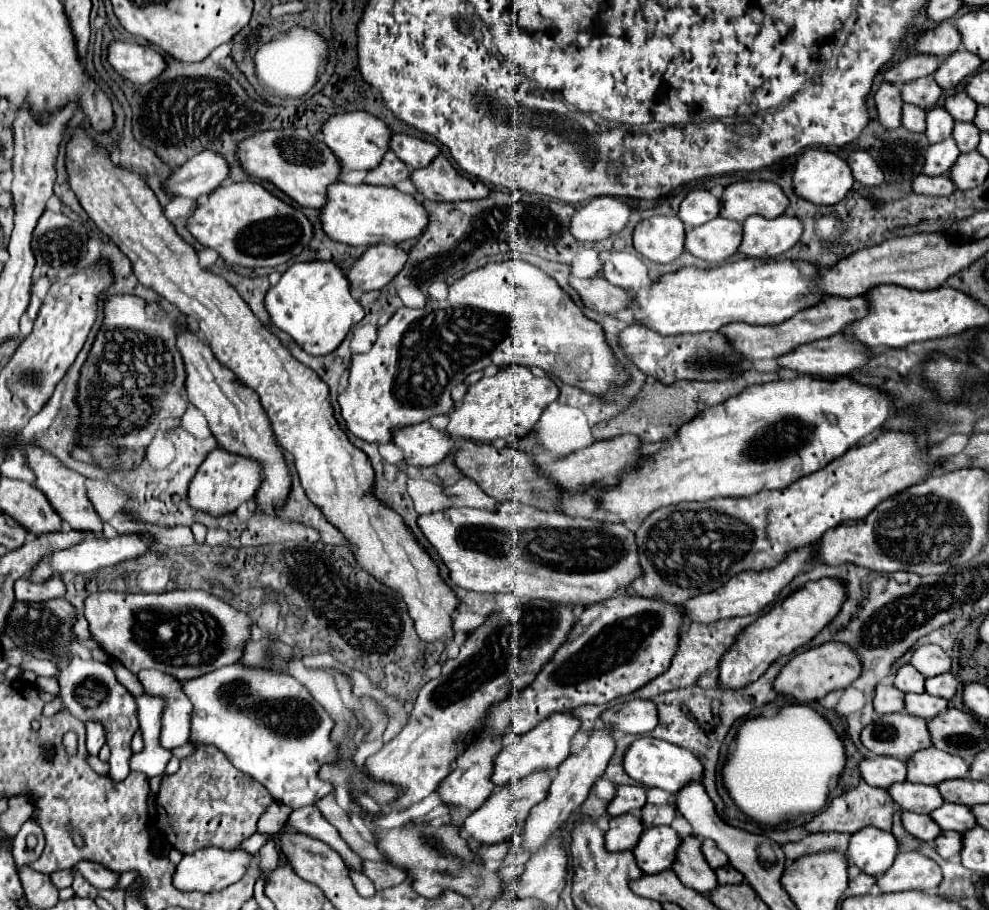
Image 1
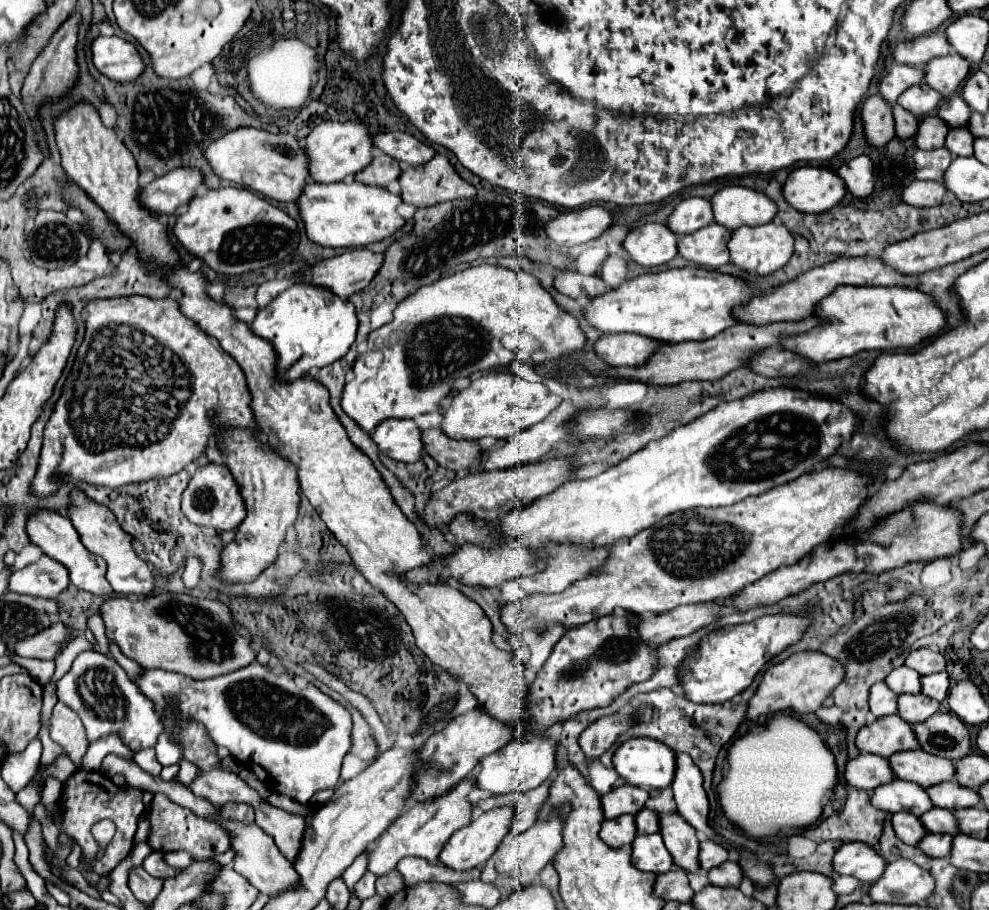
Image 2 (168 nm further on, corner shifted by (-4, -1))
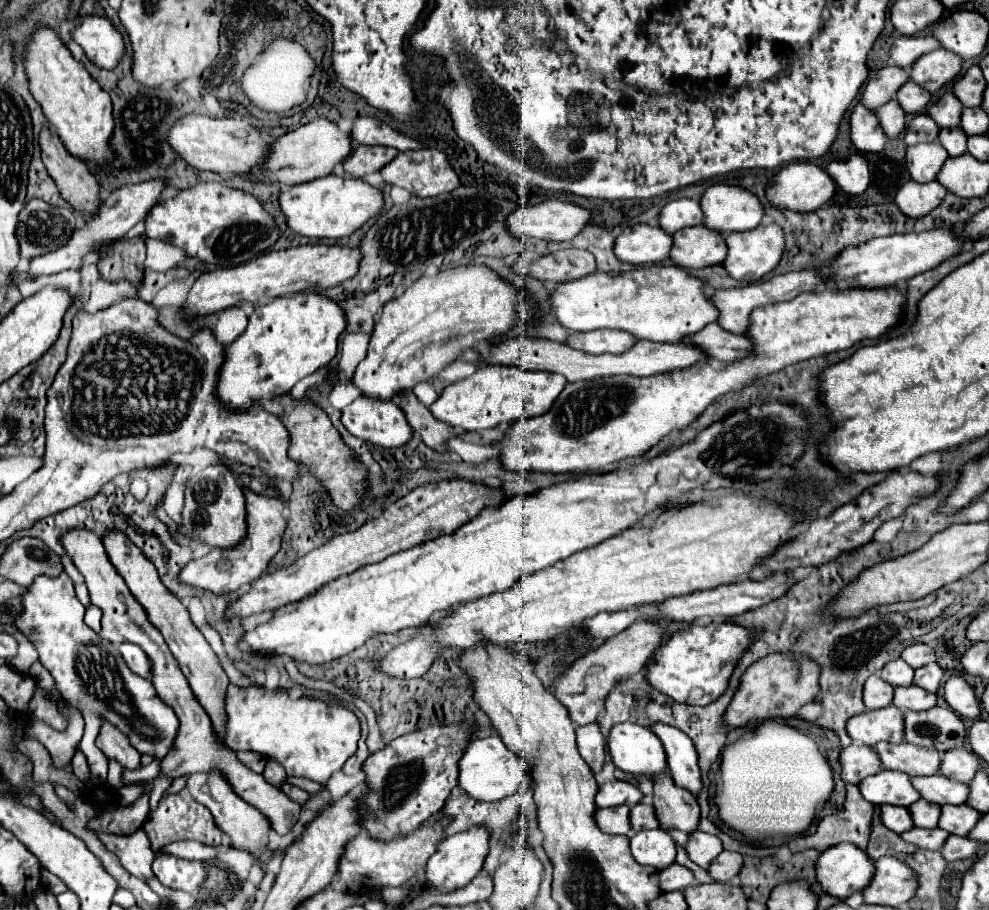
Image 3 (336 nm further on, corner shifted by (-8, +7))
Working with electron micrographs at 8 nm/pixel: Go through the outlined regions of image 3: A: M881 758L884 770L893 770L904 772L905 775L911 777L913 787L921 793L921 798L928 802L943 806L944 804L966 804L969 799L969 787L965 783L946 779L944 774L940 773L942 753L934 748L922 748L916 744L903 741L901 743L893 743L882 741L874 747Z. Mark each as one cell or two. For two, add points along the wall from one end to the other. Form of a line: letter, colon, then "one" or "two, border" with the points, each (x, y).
A: two, border (939, 773), (925, 775), (911, 777)

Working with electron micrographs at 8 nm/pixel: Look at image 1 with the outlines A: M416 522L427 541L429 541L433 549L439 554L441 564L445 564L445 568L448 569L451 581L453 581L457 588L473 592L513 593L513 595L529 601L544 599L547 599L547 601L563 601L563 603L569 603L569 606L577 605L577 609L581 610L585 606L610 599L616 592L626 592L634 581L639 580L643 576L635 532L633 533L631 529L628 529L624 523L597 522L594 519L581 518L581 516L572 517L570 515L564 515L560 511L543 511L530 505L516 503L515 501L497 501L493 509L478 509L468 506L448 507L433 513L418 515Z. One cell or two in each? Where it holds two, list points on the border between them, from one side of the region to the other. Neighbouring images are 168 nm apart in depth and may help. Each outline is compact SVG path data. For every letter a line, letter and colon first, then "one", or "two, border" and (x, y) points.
A: one

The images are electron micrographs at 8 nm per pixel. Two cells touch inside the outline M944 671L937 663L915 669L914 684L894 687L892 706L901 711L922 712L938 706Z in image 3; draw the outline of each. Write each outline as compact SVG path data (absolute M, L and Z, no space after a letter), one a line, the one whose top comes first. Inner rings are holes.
M937 663L915 669L914 683L925 691L939 694L942 690L944 671Z
M911 684L911 686L894 687L892 706L901 711L922 712L938 706L939 694L925 691L924 688Z

